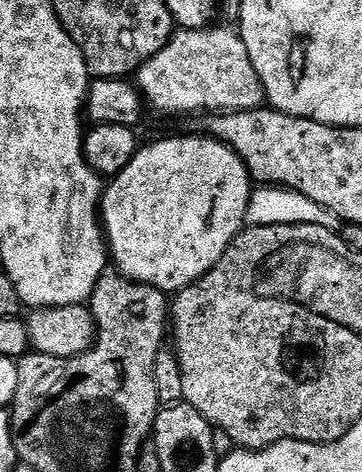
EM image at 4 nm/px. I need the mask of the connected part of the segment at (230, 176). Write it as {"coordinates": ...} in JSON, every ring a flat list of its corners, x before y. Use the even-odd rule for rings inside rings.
{"coordinates":[[201,135,201,137,168,137,165,141,156,141,153,145,137,148,134,159,116,177,111,178,112,185,103,190,100,203,100,220,104,236,108,242,110,261,123,277,129,277,131,281,137,281,143,285,149,285,169,295,175,295,181,289,190,287,199,277,205,277,216,266,218,259,230,247,230,243,245,228,248,220,248,204,252,198,254,182,248,174,246,163,226,143,216,140,215,137]]}

